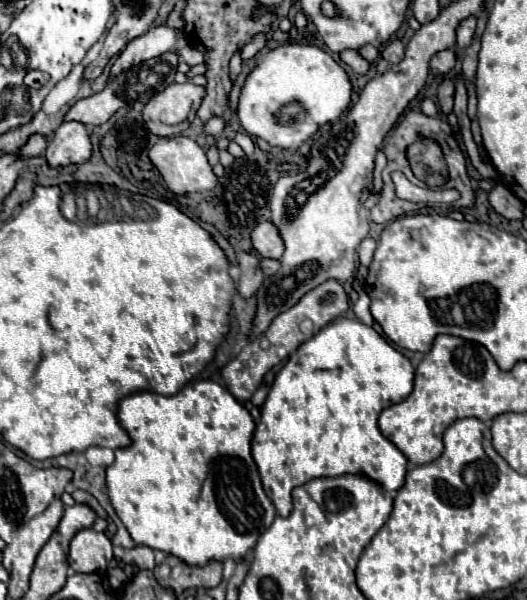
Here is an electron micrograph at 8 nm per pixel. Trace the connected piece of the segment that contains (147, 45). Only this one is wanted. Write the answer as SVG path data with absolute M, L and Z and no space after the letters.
M167 25L155 27L153 31L147 31L145 35L133 39L125 47L125 51L113 63L111 75L115 77L133 65L139 65L145 59L159 57L163 53L171 53L171 51L179 53L185 45L187 45L187 39L185 39L185 33L181 29L173 29Z

